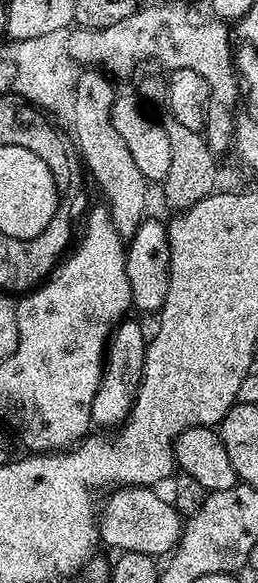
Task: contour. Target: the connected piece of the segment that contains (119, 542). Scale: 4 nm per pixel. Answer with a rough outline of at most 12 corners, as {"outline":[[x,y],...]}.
{"outline":[[123,486],[100,507],[113,552],[172,555],[183,516],[147,486]]}

